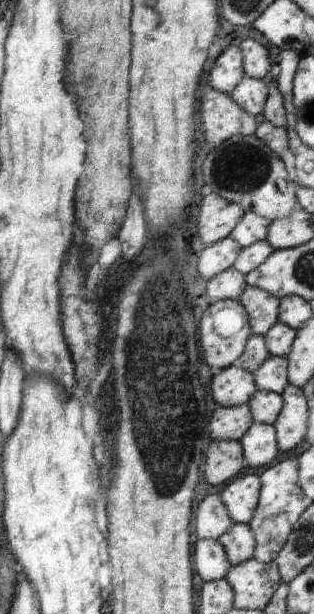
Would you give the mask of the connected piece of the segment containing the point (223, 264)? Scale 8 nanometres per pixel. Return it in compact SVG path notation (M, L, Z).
M230 236L212 244L204 246L197 260L197 270L205 280L211 280L217 274L234 266L242 248Z

